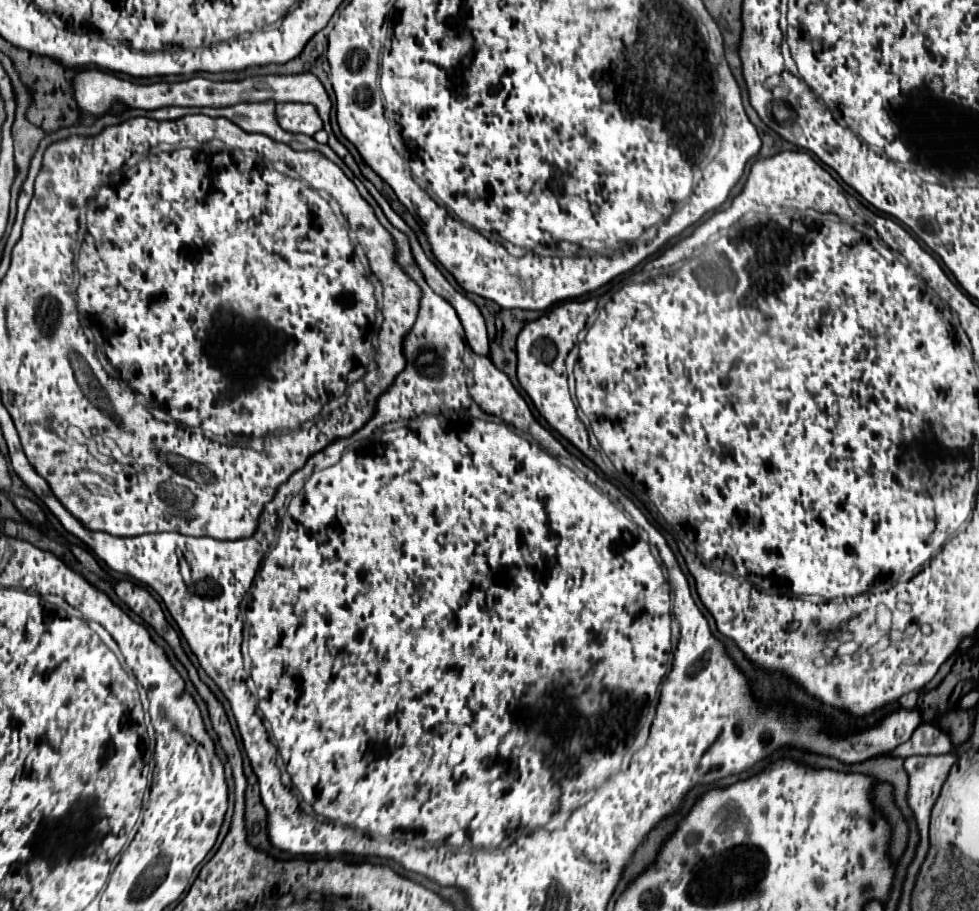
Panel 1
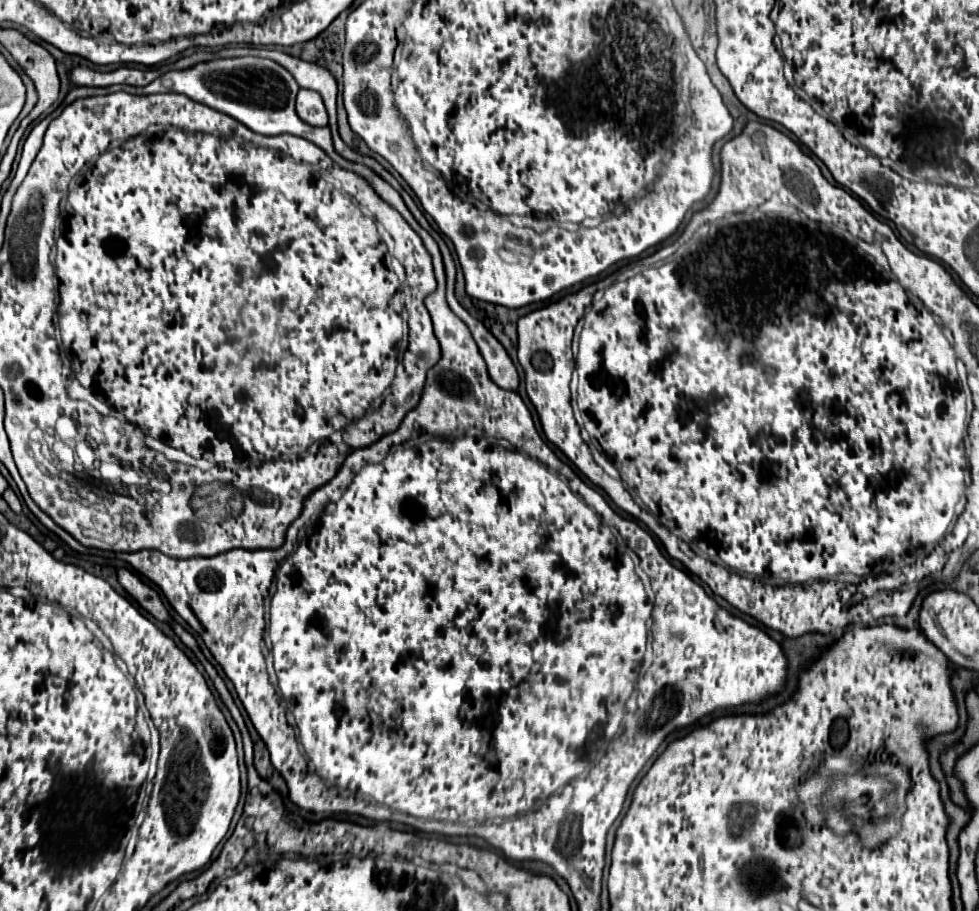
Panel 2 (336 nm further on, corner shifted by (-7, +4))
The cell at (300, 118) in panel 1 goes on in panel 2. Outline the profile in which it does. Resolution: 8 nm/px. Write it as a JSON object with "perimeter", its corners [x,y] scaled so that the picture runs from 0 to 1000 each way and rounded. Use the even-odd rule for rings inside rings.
{"perimeter":[[[305,98],[303,104],[303,126],[320,137],[320,139],[332,139],[334,137],[334,122],[330,115],[330,109],[324,100],[318,98]]]}

